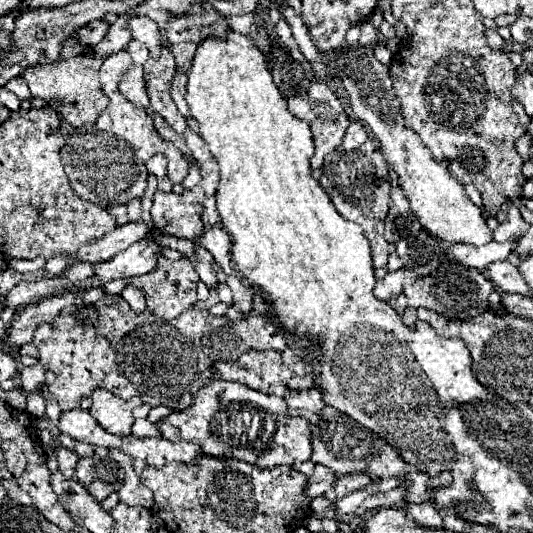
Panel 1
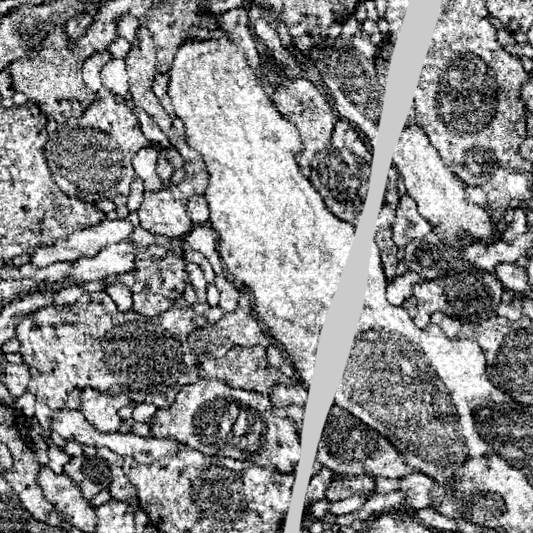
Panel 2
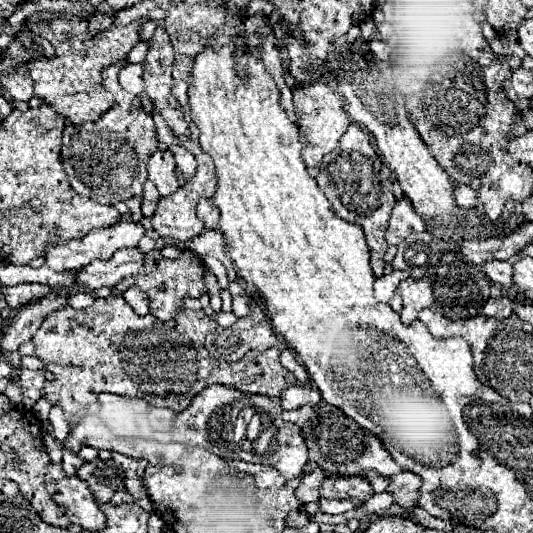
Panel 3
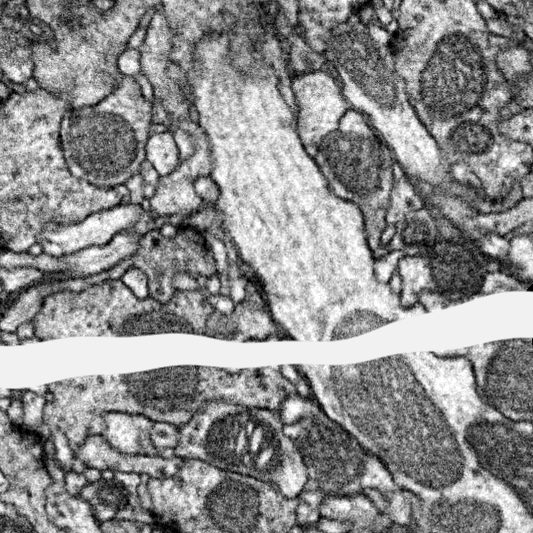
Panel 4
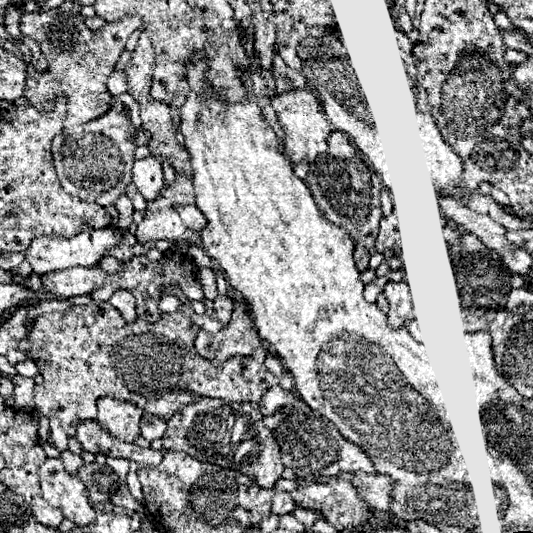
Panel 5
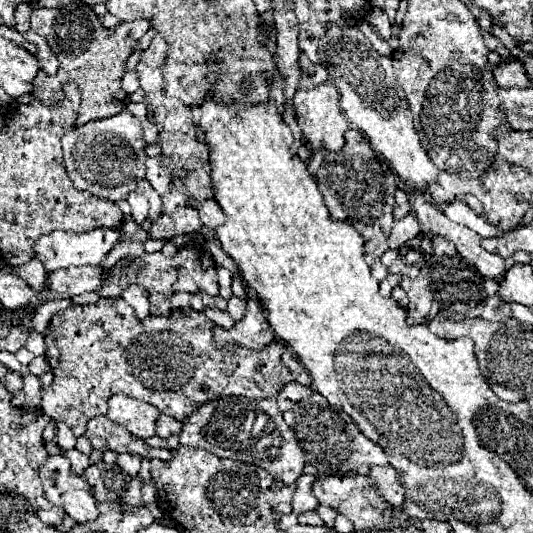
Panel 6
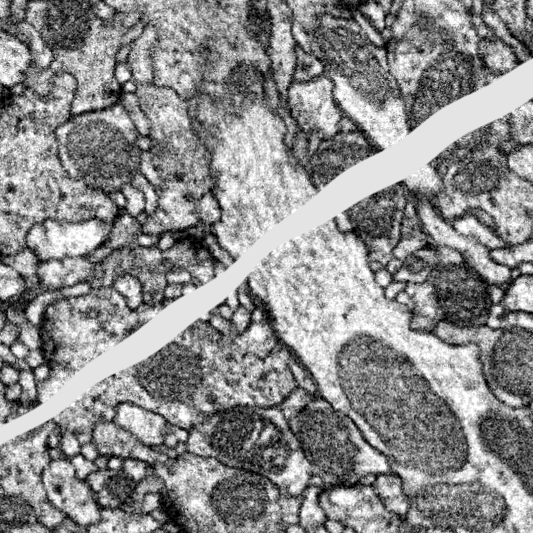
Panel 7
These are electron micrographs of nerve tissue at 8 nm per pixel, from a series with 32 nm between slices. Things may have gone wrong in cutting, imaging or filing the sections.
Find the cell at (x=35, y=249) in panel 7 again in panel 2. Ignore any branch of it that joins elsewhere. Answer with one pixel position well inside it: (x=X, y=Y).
(x=86, y=242)

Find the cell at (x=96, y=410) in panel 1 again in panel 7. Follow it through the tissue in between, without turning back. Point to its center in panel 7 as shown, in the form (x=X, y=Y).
(x=150, y=428)

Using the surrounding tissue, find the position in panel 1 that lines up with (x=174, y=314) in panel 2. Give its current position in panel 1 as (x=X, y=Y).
(x=189, y=317)

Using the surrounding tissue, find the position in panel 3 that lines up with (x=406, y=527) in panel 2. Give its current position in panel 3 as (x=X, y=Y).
(x=400, y=526)

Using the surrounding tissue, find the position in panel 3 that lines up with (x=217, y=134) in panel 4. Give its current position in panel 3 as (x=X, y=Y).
(x=218, y=154)

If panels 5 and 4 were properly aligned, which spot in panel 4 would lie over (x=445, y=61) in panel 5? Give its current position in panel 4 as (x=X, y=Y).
(x=425, y=49)

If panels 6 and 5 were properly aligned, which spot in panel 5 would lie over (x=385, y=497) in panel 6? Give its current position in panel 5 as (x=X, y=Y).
(x=367, y=502)

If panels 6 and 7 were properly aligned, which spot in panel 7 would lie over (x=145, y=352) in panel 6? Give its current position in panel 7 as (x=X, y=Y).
(x=152, y=363)

